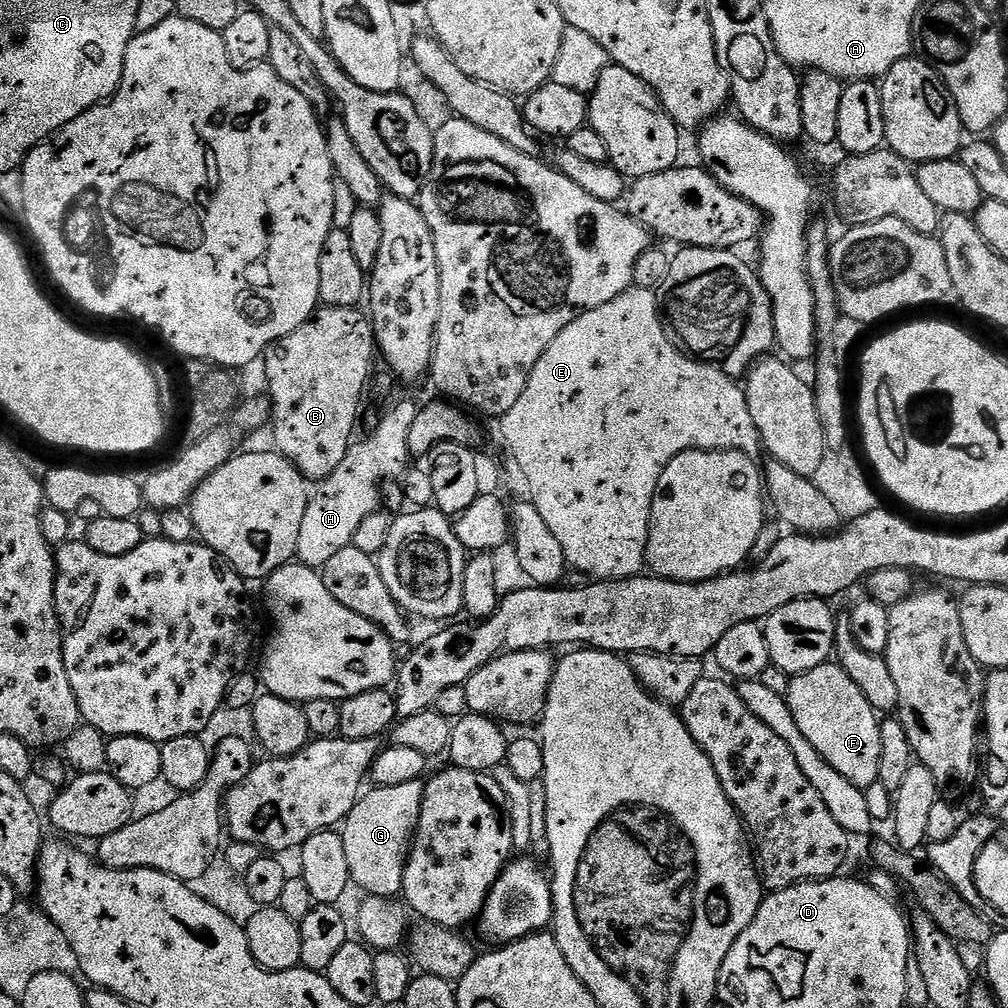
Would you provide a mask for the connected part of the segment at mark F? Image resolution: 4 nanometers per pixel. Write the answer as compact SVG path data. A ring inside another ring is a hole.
M829 662L791 677L786 699L807 741L843 778L848 778L860 789L879 781L881 721L876 709L866 702L866 694L858 690L854 678L850 678L839 663Z

